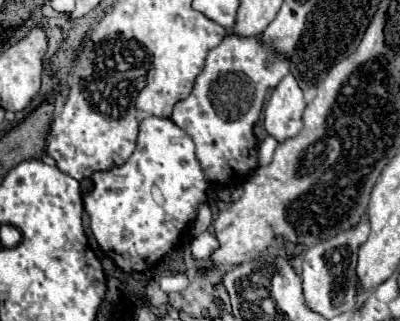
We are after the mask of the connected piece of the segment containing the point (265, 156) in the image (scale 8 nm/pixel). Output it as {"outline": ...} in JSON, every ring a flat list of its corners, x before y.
{"outline":[[269,135,261,142,261,146,258,150,259,164,261,164,261,166,265,166,265,164,271,162,277,146,278,142,276,139]]}

